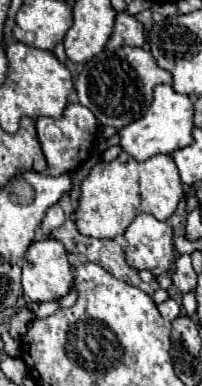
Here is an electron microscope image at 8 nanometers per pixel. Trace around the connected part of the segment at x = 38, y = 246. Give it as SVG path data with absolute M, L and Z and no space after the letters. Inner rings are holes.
M47 237L43 241L33 241L25 253L21 269L23 269L23 295L27 295L35 303L57 301L63 295L67 295L71 289L73 273L71 273L69 261L67 261L67 251L53 237Z

